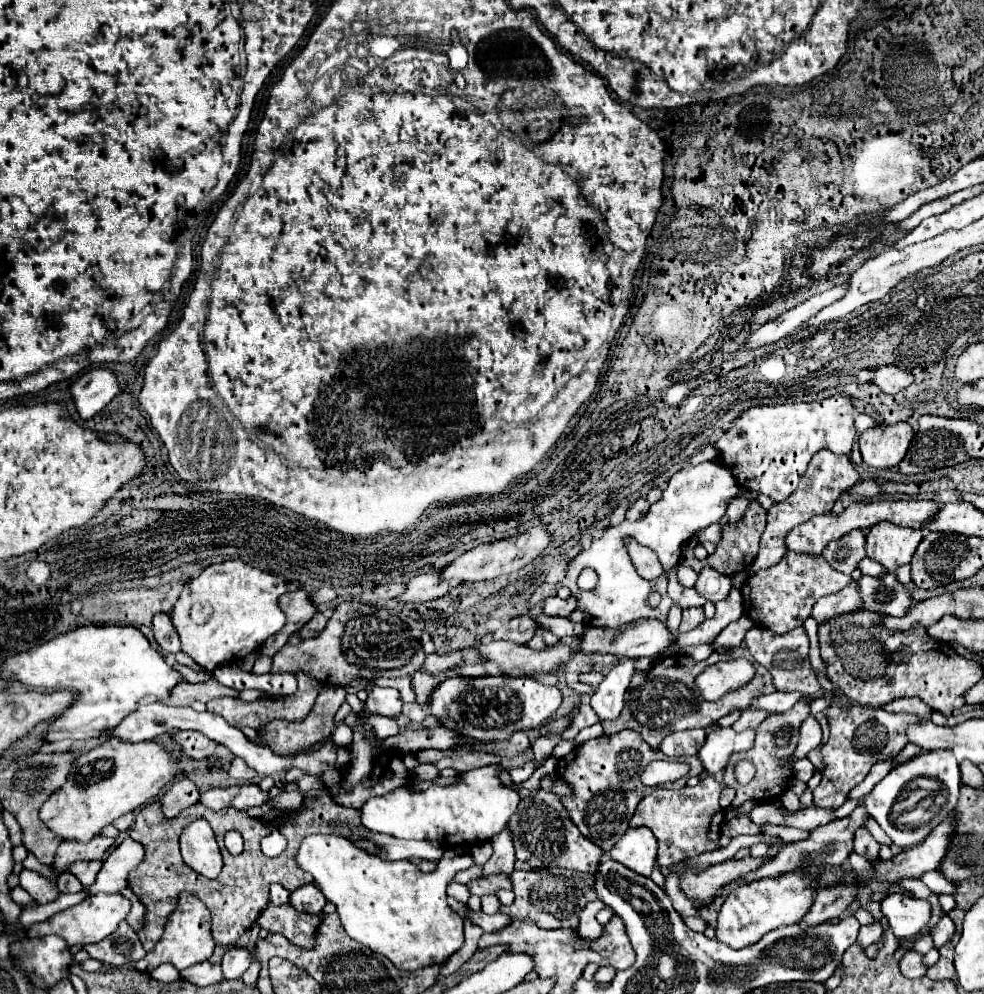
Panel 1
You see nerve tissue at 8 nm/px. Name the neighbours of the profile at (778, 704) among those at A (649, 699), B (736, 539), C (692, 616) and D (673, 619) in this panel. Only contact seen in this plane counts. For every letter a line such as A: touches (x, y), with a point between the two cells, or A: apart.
A: touches (760, 695)
B: apart
C: apart
D: apart

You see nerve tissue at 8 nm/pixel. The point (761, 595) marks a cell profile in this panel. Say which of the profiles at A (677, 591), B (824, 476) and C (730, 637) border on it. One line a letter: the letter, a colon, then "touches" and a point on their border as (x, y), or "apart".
A: apart
B: touches (770, 566)
C: touches (750, 618)

